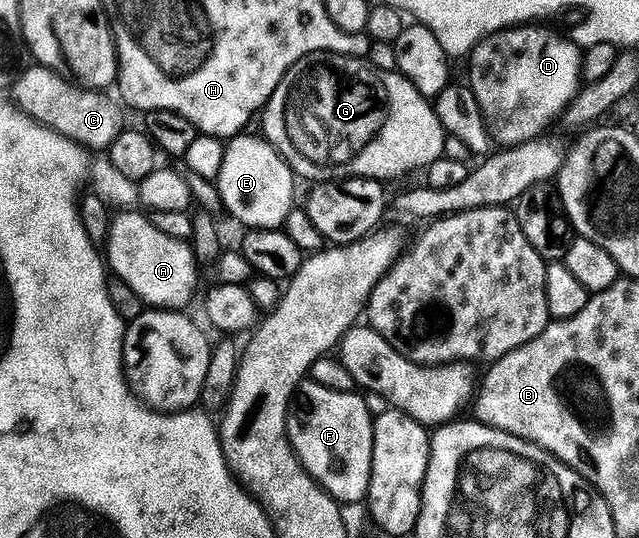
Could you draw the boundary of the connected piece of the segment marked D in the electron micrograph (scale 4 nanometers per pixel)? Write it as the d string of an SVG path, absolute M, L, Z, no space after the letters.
M523 25L510 27L507 31L497 31L489 35L474 48L468 62L472 67L470 83L476 101L479 103L489 126L497 140L504 145L528 143L537 138L536 133L557 120L569 107L582 83L583 48L573 38L557 35L549 31L546 25Z

